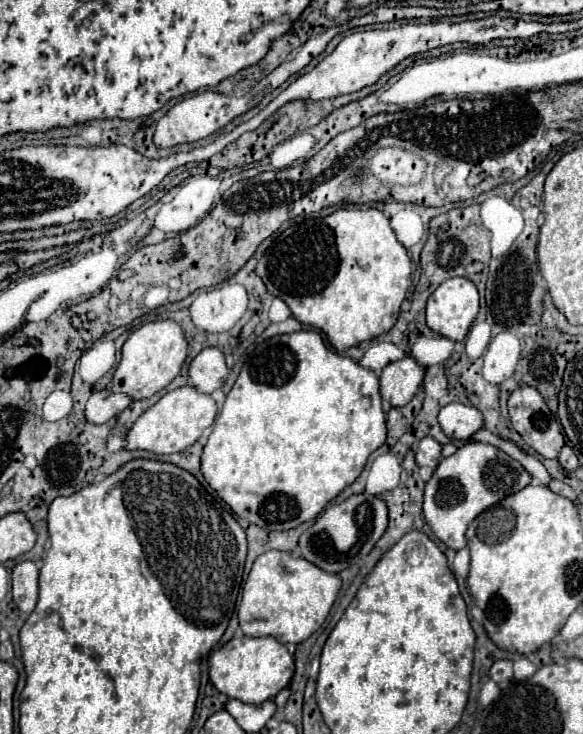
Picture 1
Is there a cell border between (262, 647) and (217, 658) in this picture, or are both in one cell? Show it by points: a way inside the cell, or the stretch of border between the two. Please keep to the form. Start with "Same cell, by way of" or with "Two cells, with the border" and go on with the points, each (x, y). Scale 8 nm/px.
Same cell, by way of (263, 669), (240, 674)

